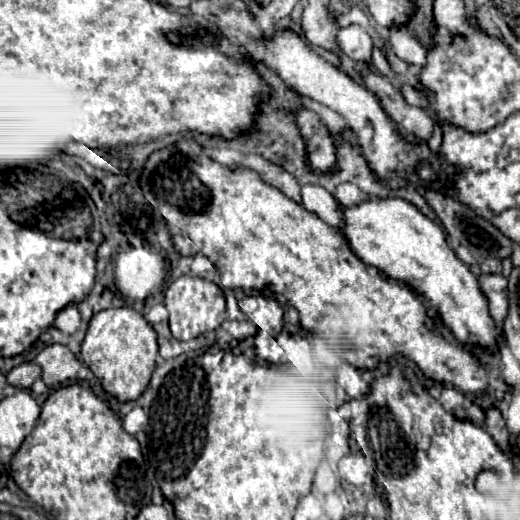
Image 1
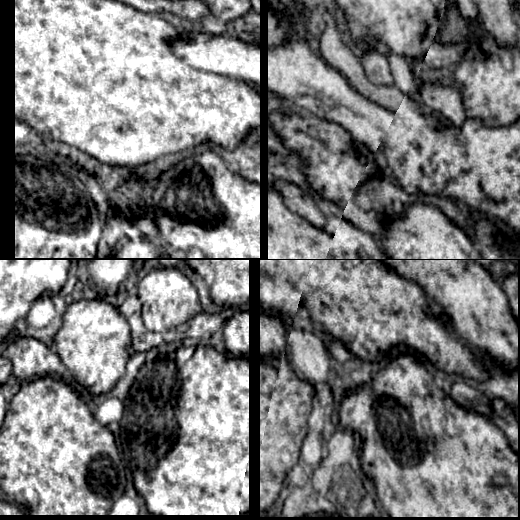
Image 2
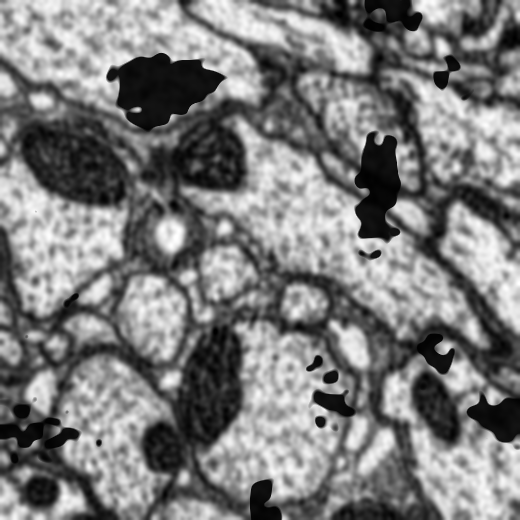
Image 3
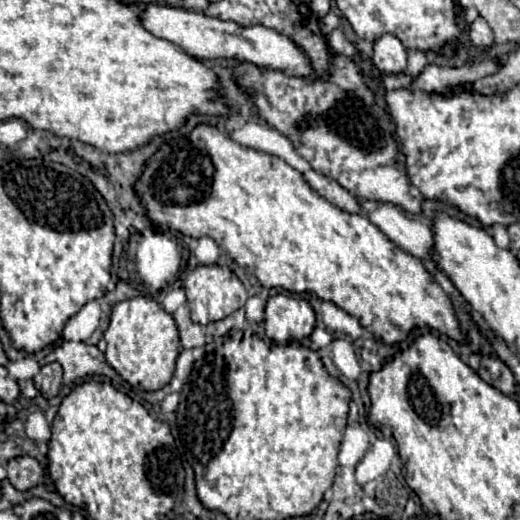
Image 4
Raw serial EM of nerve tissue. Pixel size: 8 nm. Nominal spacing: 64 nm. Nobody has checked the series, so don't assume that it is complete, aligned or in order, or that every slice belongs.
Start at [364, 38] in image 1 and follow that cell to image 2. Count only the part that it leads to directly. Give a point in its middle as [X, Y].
[378, 71]

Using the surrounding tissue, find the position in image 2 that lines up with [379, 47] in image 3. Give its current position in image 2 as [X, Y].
[342, 81]

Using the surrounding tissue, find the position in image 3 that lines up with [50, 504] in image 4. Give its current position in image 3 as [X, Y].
[49, 471]

